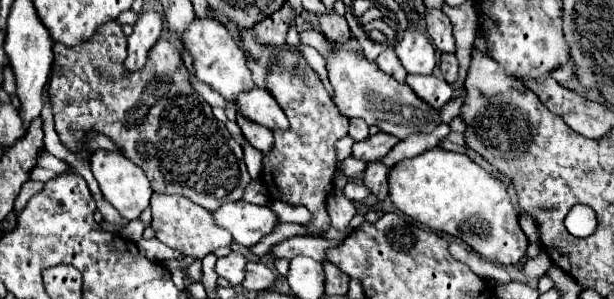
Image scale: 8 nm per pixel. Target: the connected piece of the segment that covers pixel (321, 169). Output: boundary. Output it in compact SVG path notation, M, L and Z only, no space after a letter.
M302 60L302 66L306 66L308 78L294 78L294 74L282 74L282 70L266 72L266 90L286 112L290 128L272 130L274 144L262 154L262 182L272 190L274 198L292 206L306 206L312 214L312 220L304 224L304 228L310 236L324 236L330 230L326 198L334 190L334 142L348 134L348 120L332 104L330 94L306 60Z

